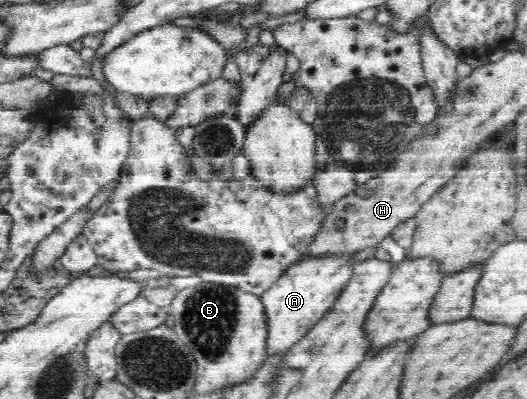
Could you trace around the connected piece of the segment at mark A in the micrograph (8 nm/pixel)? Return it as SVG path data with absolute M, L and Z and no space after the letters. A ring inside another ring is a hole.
M352 257L313 258L299 262L296 266L289 266L278 283L261 295L259 300L265 308L267 324L265 351L268 357L282 356L323 319L349 282L353 264Z

